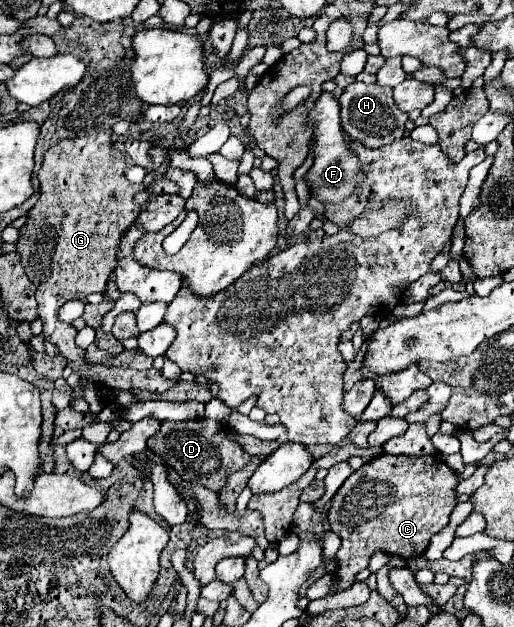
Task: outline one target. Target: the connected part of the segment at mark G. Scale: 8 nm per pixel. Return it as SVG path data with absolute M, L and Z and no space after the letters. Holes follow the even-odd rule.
M110 131L81 135L74 141L60 141L44 155L38 171L40 199L28 211L28 221L20 229L16 251L22 257L22 267L36 285L38 317L44 323L44 337L58 345L60 355L66 357L68 367L80 375L92 377L110 389L146 389L150 393L164 393L174 383L164 379L158 369L136 371L112 367L104 363L88 363L84 349L74 341L76 329L56 319L58 307L70 299L86 299L90 293L104 293L110 273L116 267L120 235L134 223L140 205L132 201L134 193L145 189L132 184L126 175L124 155L112 147ZM116 213L116 215L110 215Z

